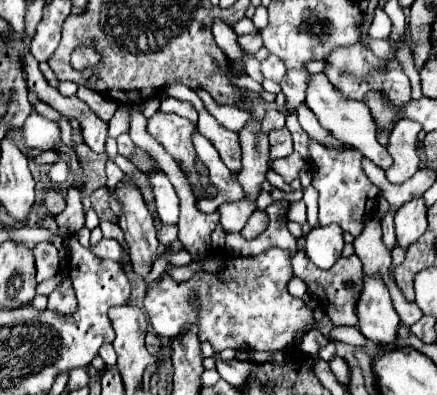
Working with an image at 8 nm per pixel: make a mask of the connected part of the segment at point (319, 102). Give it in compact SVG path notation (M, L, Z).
M314 74L310 84L308 84L308 92L306 92L306 106L314 112L320 126L330 130L338 140L358 148L366 158L370 158L382 170L388 170L392 166L392 162L394 162L392 156L376 138L374 120L372 120L372 114L370 114L370 108L366 106L366 102L352 100L352 98L344 96L324 74Z

